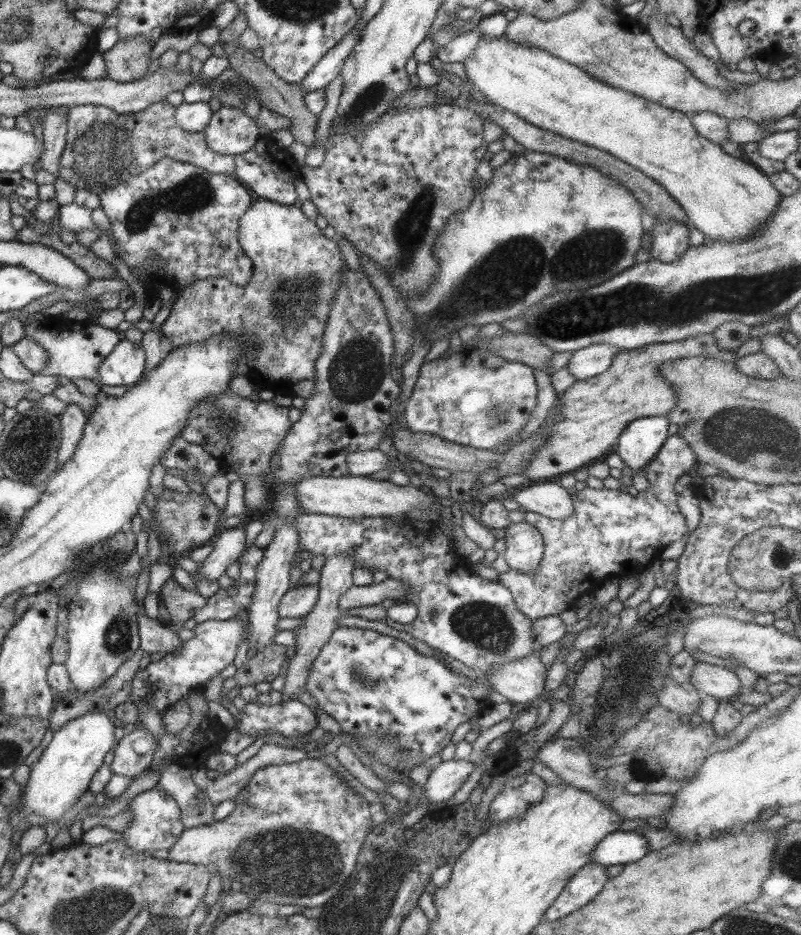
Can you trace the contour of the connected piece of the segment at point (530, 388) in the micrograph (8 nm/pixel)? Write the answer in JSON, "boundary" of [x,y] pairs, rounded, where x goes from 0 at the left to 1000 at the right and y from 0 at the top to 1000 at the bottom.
{"boundary":[[[604,373],[576,374],[559,383],[527,389],[503,449],[513,462],[548,466],[578,477],[613,480],[652,461],[669,432],[665,396]]]}

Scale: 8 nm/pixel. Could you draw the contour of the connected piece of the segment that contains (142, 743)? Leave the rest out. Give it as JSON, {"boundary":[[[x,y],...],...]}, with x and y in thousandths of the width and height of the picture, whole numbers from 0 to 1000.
{"boundary":[[[181,781],[157,783],[142,798],[141,812],[135,819],[141,829],[174,830],[189,818],[196,791]]]}

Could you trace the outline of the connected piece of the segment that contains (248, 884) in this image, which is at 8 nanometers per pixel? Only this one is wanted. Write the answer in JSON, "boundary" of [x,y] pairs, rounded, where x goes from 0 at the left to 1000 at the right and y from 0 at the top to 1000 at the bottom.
{"boundary":[[[381,810],[367,816],[348,816],[347,818],[326,820],[316,827],[316,830],[308,835],[305,843],[308,845],[306,856],[296,858],[296,860],[293,859],[292,865],[280,877],[263,878],[258,882],[231,887],[218,903],[211,907],[208,921],[243,924],[255,927],[262,936],[271,933],[276,943],[283,944],[288,952],[306,954],[306,956],[318,959],[321,966],[368,967],[368,969],[378,969],[381,971],[398,970],[406,967],[426,950],[426,947],[433,942],[433,939],[443,929],[444,917],[454,901],[454,895],[462,889],[464,881],[462,877],[464,865],[459,862],[458,857],[451,850],[441,848],[433,840],[431,841],[426,835],[426,831],[398,811],[390,812]]]}

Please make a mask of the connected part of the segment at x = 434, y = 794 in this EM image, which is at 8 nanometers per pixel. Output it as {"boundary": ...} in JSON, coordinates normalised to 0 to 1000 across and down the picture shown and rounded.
{"boundary":[[[578,811],[551,814],[528,840],[532,855],[536,859],[551,859],[563,853],[591,824],[592,817]]]}

